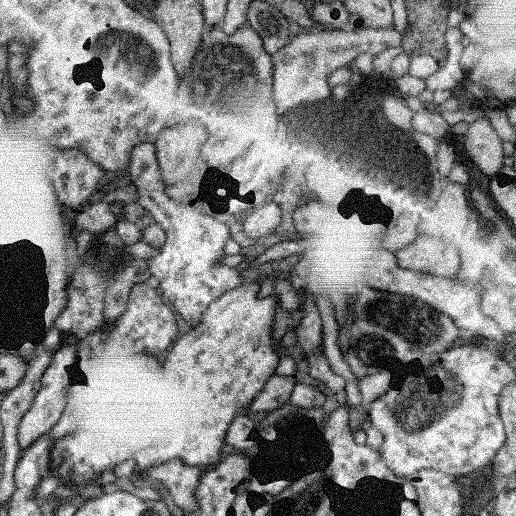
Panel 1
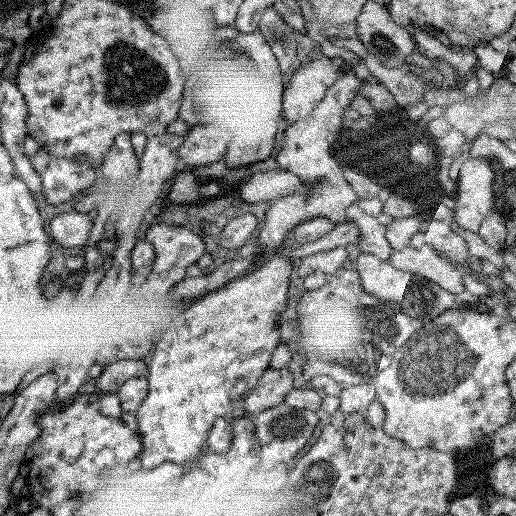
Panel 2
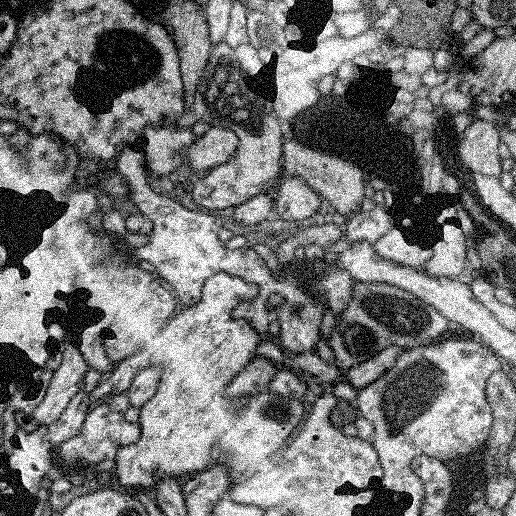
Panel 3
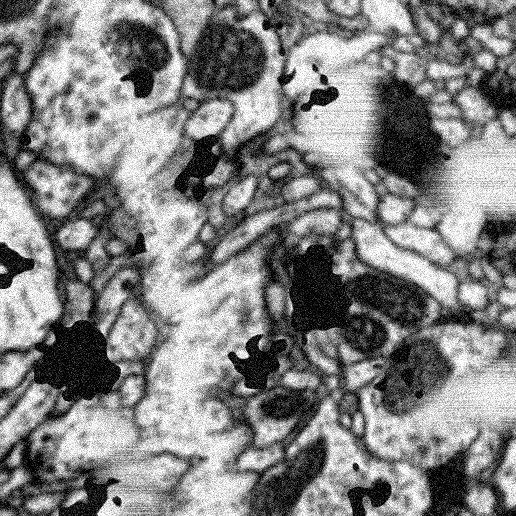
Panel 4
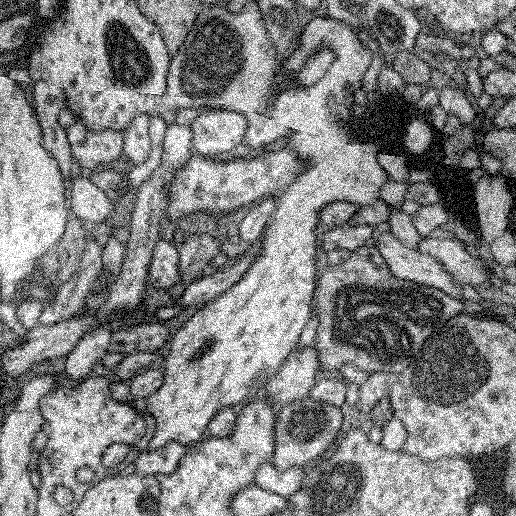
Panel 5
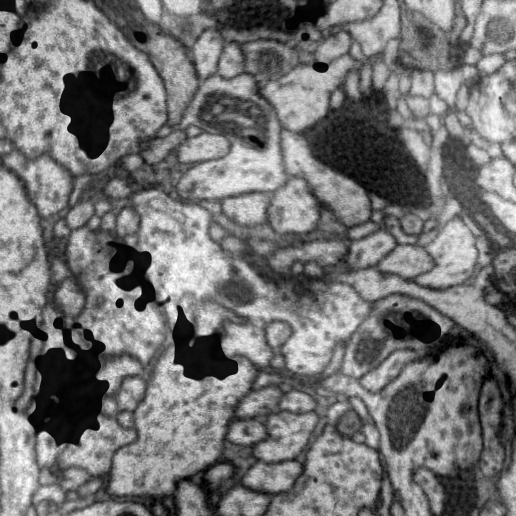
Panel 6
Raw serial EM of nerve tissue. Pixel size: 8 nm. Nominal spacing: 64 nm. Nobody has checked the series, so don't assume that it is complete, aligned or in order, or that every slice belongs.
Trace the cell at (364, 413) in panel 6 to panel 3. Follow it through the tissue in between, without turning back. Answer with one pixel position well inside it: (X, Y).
(347, 392)

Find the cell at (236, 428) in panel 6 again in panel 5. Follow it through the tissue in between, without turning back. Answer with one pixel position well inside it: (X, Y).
(222, 426)

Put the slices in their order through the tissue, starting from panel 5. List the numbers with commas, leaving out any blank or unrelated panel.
5, 2, 4, 1, 3, 6

